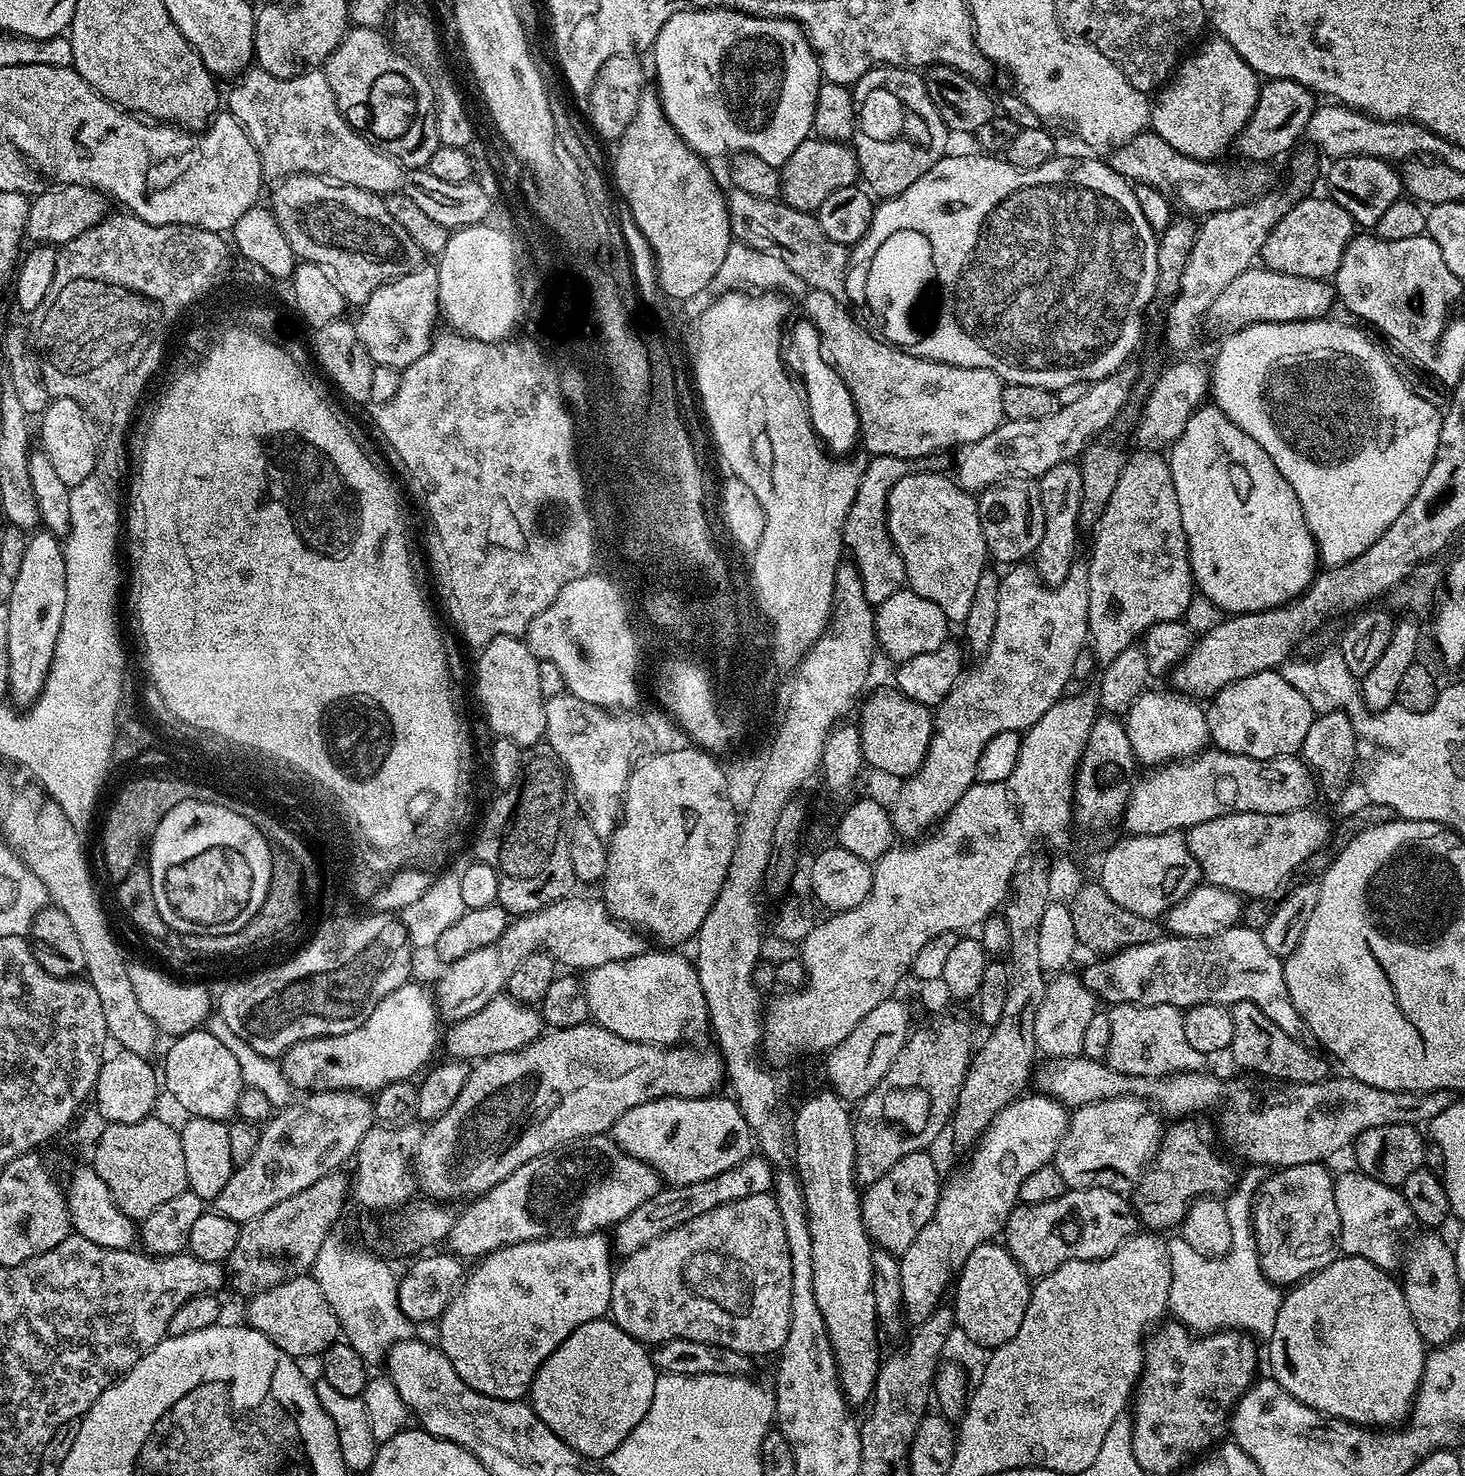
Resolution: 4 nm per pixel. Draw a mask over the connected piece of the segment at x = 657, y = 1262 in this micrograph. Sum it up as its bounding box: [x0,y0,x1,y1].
[610,1192,792,1358]

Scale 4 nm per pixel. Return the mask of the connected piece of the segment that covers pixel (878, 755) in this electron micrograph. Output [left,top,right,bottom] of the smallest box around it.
[858,686,934,778]

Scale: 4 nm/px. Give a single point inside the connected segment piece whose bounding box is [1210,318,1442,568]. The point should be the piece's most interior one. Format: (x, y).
(1341, 426)

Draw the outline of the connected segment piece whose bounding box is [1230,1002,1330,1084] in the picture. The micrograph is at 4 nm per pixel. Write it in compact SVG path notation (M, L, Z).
M1238 1002L1231 1005L1230 1011L1234 1018L1230 1055L1238 1067L1248 1072L1257 1072L1257 1077L1286 1084L1313 1084L1329 1079L1329 1061L1319 1051L1311 1052L1305 1041L1290 1038L1290 1034L1274 1026L1274 1022L1270 1022L1270 1018L1266 1018L1266 1014L1254 1006L1254 1002Z

